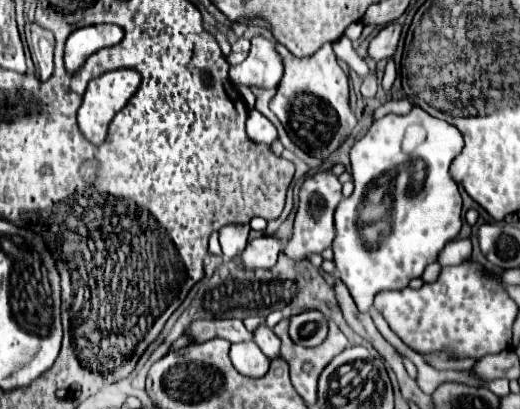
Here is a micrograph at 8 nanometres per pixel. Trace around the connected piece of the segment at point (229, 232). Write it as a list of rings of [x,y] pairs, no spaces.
[[[231,223],[231,225],[223,225],[219,229],[219,243],[223,249],[223,257],[235,259],[239,255],[239,249],[243,249],[243,245],[247,245],[247,237],[249,237],[249,223]]]

